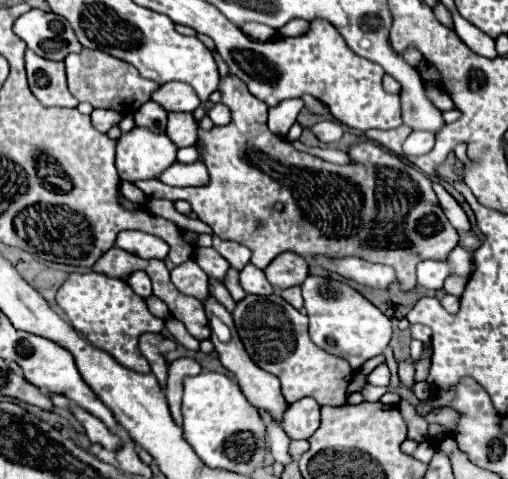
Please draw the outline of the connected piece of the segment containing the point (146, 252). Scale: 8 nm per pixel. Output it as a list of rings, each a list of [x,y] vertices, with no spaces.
[[[136,230],[120,232],[120,236],[116,238],[116,246],[140,258],[166,258],[168,256],[168,244],[164,244],[164,240],[146,232],[136,232]]]

